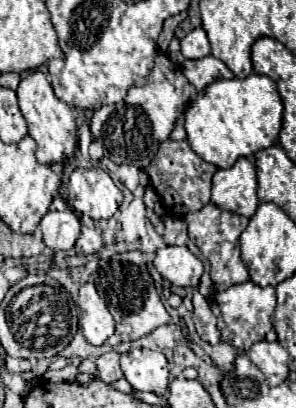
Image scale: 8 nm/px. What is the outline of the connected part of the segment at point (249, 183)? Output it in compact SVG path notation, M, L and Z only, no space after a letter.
M238 158L232 168L218 170L212 178L212 204L250 218L258 208L256 166L248 158Z

